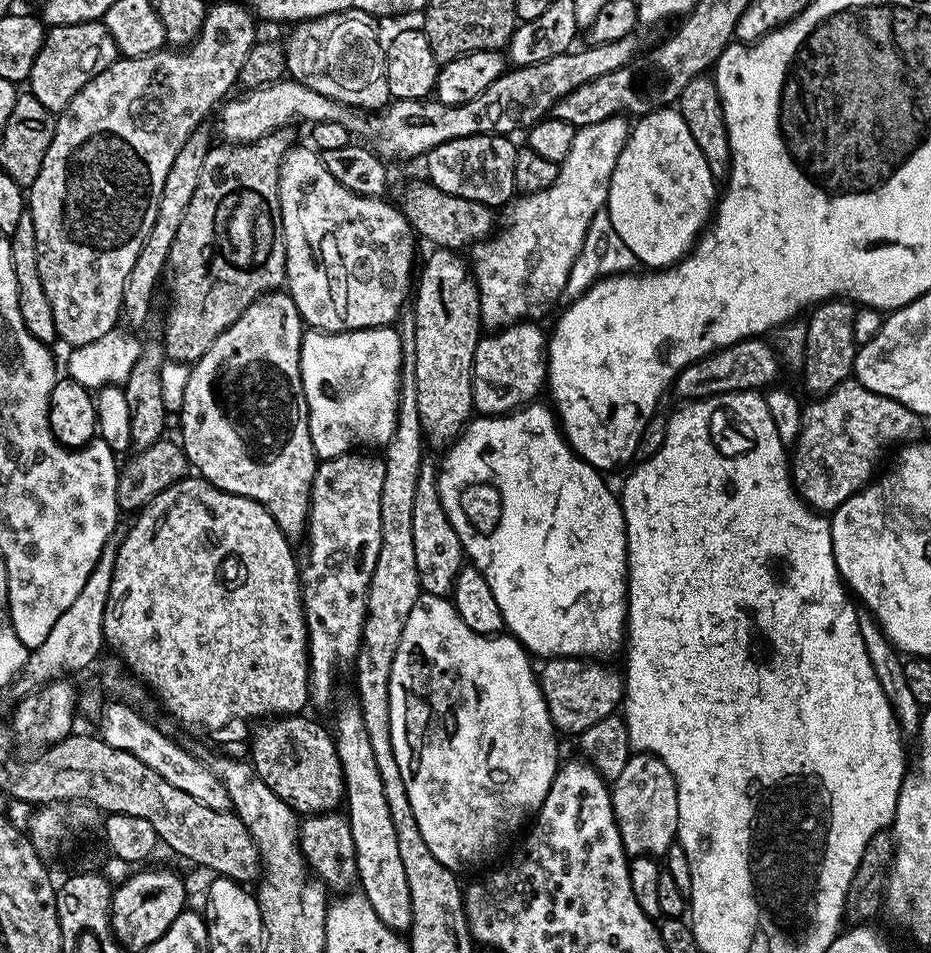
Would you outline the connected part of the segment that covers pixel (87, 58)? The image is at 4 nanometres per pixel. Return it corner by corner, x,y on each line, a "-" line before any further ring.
99,20
82,22
81,24
53,24
44,33
44,41
38,50
38,58
34,58
34,66
30,66
30,74
26,81
27,91
46,110
59,114
90,82
92,76
102,74
118,58
114,38
110,38
110,30

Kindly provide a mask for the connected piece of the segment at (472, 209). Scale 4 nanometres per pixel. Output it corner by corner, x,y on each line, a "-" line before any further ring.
424,180
408,185
398,206
413,231
436,248
463,249
464,244
471,246
479,240
487,239
496,226
495,211
487,204
446,194

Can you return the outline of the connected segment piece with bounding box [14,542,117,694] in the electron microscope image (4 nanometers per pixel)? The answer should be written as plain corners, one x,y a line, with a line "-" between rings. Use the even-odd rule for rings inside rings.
112,542
104,547
90,578
86,578
86,586
82,586
78,598
74,598
74,602
70,602
70,606
66,606
66,614
62,614
62,618
58,618
58,622
54,622
54,630
50,630
50,634
46,634
46,642
42,642
42,646
29,651
28,661
24,663
24,669
20,671
20,675
14,681
14,688
17,688
17,693
30,692
42,684
61,679
65,674
72,674
68,672
80,672
83,668
90,667
92,663
95,665
101,659
100,647
103,649
106,644
104,639
104,607
110,598
110,582
114,574
116,549
117,545

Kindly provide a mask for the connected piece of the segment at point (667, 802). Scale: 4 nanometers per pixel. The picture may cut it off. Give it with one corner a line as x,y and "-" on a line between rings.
636,752
629,756
622,774
611,781
612,810
622,838
622,846
629,857
663,857
677,839
678,790
674,774
657,756
649,752

